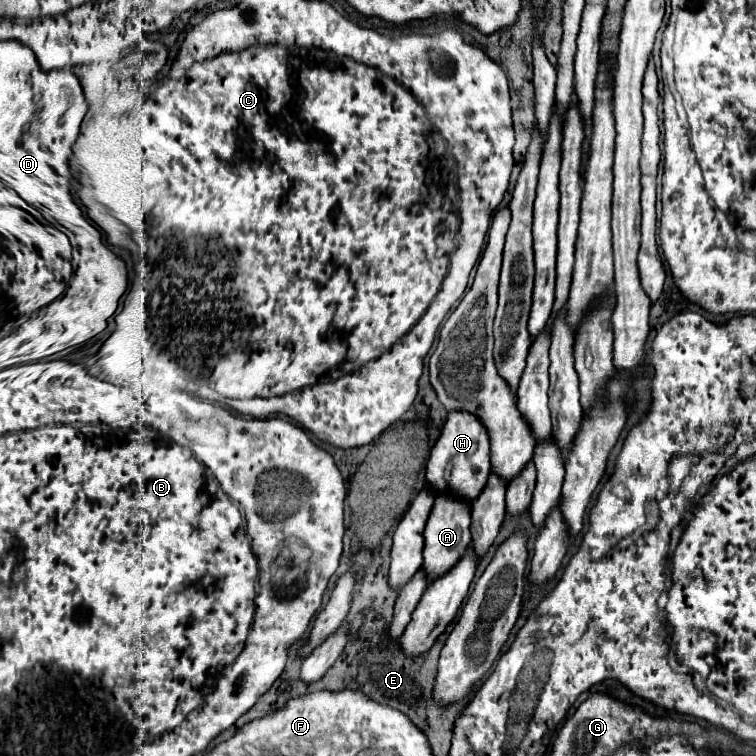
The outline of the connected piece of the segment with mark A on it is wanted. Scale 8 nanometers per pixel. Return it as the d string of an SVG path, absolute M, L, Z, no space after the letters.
M440 494L432 506L432 512L428 516L426 528L424 528L424 562L422 570L426 574L428 582L438 580L438 576L444 576L454 568L454 564L464 556L470 544L470 506L462 500L454 500L446 494Z

